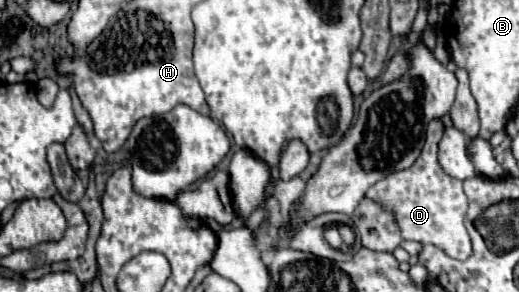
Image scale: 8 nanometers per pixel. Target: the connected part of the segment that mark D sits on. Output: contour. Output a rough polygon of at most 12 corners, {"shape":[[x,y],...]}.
{"shape":[[433,119],[419,159],[365,197],[395,215],[403,239],[465,261],[463,181],[447,175]]}

